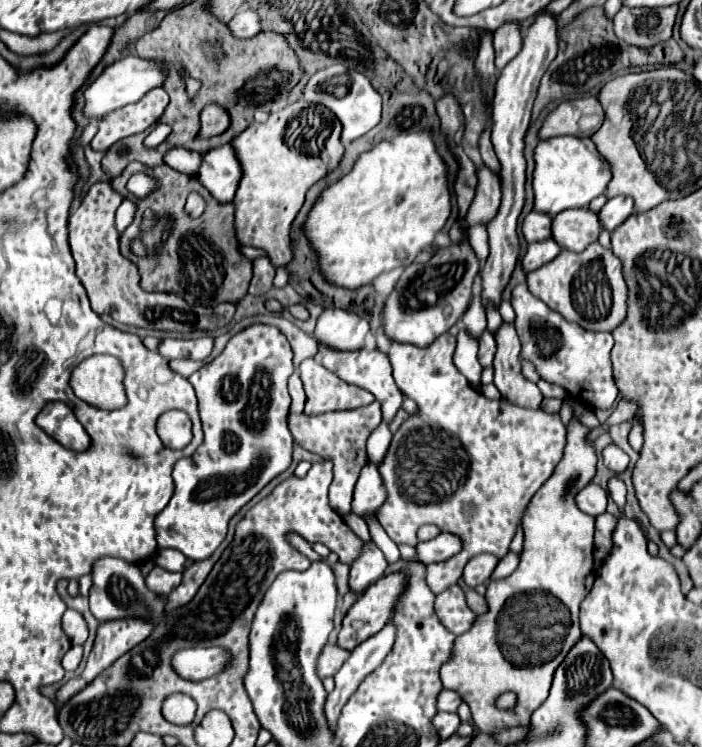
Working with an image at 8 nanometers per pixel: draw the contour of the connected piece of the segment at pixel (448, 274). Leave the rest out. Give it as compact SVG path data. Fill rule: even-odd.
M467 240L439 248L427 264L407 266L383 308L385 336L401 344L417 344L419 348L437 340L437 336L445 334L467 310L477 272L479 260Z

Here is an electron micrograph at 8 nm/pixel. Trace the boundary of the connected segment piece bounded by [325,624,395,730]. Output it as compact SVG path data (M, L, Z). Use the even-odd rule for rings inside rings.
M387 624L383 630L379 630L375 636L361 642L349 656L349 660L341 666L341 670L335 674L335 690L327 696L325 702L325 716L329 720L329 726L335 730L337 718L349 696L357 690L361 680L369 676L387 656L395 640L395 628L393 624Z

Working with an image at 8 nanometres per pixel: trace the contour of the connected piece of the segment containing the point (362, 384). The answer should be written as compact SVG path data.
M321 348L321 354L323 354L323 366L329 368L337 378L345 380L347 384L353 384L353 386L359 386L363 390L369 390L379 402L381 402L381 410L385 416L391 414L391 418L395 416L397 408L401 406L401 400L403 400L403 394L401 390L395 386L393 382L393 376L391 376L391 364L389 364L389 358L379 352L379 350L357 350L357 352L335 352L331 348Z

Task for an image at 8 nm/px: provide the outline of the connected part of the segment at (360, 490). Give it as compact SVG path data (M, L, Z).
M367 462L365 468L361 470L361 476L355 486L353 512L359 516L363 516L365 512L375 514L383 500L385 500L385 488L383 488L383 480L379 476L379 470L375 464Z

